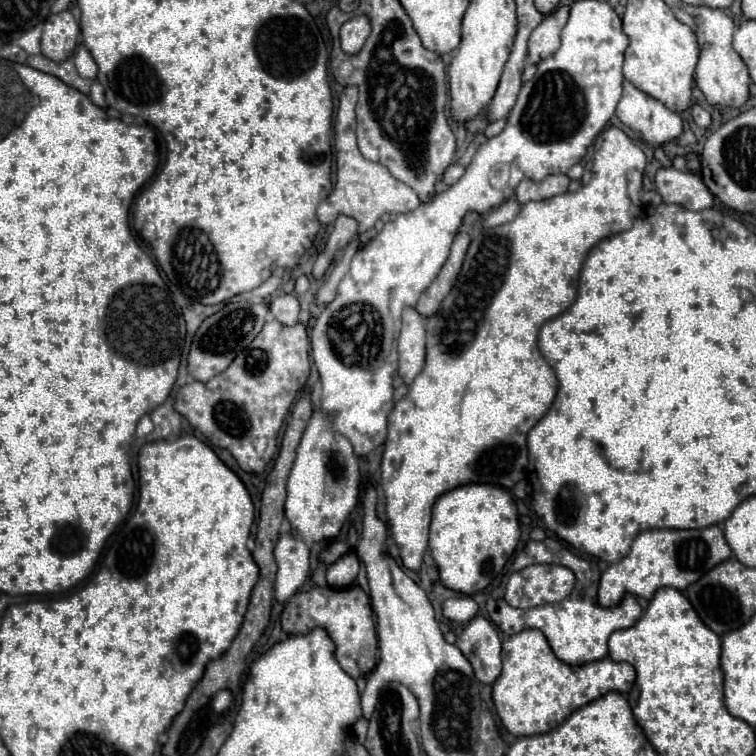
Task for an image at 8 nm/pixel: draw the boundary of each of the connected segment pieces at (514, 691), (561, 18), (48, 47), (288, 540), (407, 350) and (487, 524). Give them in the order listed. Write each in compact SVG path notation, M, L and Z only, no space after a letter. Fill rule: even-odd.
M526 628L502 642L502 674L492 684L492 700L504 728L514 736L544 734L562 724L568 712L596 700L606 692L628 692L634 684L634 668L626 662L602 658L584 666L570 666L554 656L544 634Z
M560 6L556 12L548 14L540 26L532 30L528 40L526 64L538 64L560 48L560 32L568 20L568 10L568 6Z
M70 10L50 14L42 30L42 54L54 62L66 60L78 44L78 34L80 24L70 14Z
M284 534L276 542L274 556L278 564L276 582L274 582L274 598L278 602L286 602L290 596L298 592L298 588L308 578L310 550L302 540L290 534Z
M406 308L402 312L402 332L398 338L398 376L404 384L412 384L414 378L420 374L426 358L426 330L424 318L414 310Z
M464 484L444 492L432 508L430 524L430 550L440 570L440 580L444 586L476 594L484 590L492 578L500 574L508 558L512 556L518 540L518 508L502 486L494 484ZM488 566L488 578L486 578Z

